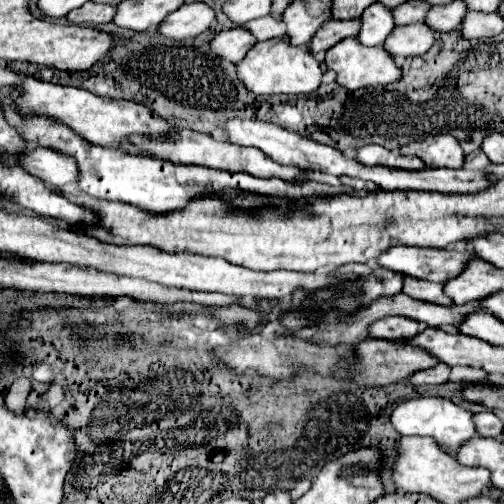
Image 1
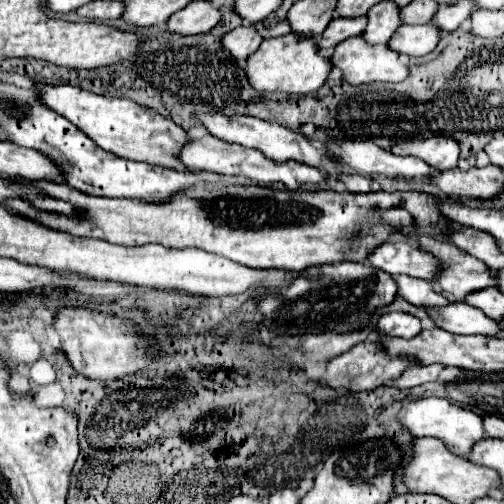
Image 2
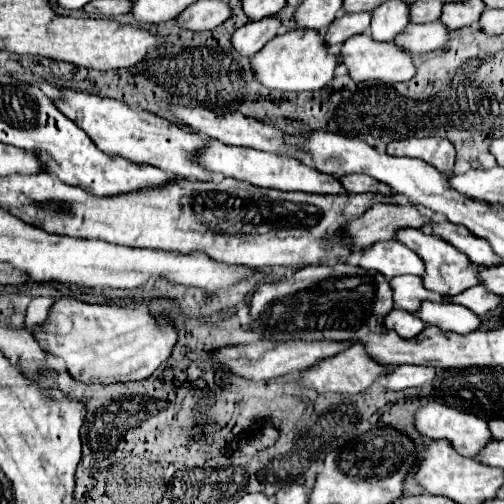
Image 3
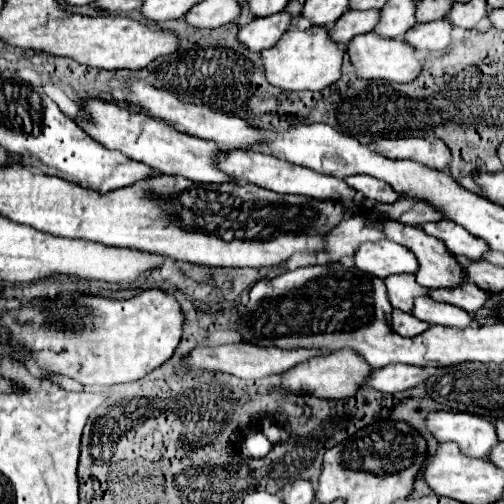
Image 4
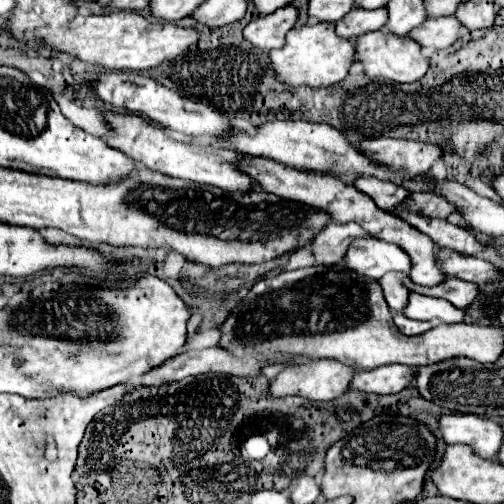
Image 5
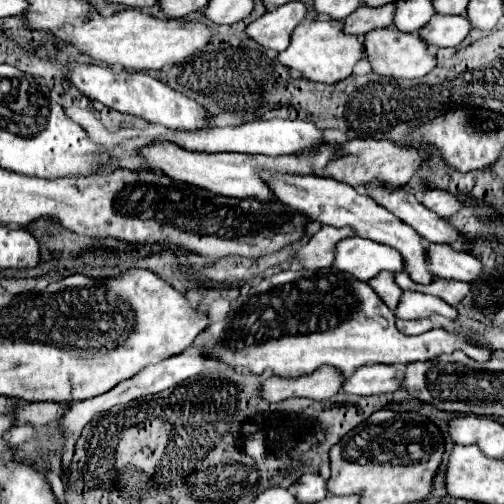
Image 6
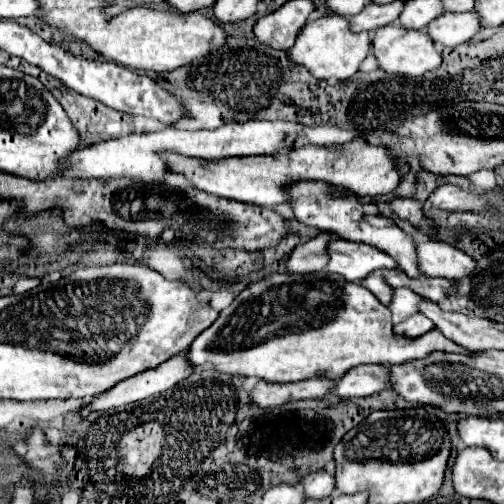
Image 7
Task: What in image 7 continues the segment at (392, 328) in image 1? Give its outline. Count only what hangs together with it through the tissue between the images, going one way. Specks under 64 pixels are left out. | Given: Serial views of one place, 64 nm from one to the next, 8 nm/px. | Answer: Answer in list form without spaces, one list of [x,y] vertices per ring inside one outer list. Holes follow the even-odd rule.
[[[414,314],[410,318],[406,318],[404,322],[394,326],[396,336],[406,336],[406,338],[418,338],[424,336],[426,332],[430,332],[434,328],[432,320],[428,320],[424,314]]]

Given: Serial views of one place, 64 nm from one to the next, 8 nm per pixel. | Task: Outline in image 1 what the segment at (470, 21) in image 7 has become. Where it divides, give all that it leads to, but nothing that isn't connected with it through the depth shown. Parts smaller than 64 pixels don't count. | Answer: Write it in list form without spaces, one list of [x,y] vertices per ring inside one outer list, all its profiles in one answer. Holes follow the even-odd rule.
[[[408,24],[408,26],[396,26],[388,40],[384,42],[384,48],[392,56],[422,56],[426,54],[436,42],[436,32],[428,24]]]

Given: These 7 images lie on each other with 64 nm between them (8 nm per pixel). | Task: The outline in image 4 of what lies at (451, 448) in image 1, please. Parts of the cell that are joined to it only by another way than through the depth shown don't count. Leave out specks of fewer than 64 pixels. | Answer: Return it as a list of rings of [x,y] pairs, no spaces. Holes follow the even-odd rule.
[[[430,412],[428,430],[440,442],[456,442],[472,458],[488,458],[490,450],[500,442],[492,422],[468,412]]]

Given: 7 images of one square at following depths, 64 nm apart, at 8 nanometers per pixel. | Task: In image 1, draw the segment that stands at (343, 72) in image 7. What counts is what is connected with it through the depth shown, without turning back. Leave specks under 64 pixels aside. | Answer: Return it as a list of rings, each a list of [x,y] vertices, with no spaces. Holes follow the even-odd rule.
[[[288,36],[258,42],[238,64],[238,76],[254,94],[310,94],[318,90],[324,70],[308,46],[292,46]]]

